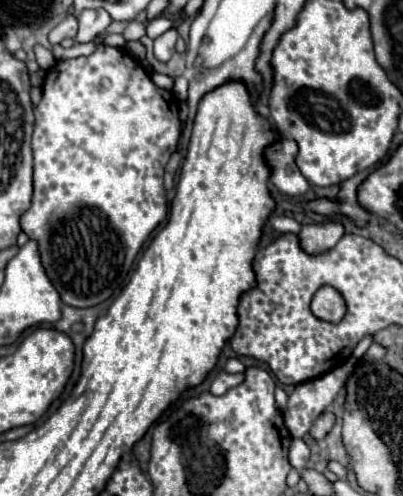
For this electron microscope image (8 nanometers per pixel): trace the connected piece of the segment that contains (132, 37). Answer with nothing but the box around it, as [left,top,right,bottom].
[123,21,145,41]

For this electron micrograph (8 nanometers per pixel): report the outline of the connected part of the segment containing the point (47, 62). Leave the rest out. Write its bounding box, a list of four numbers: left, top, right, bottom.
[35,45,55,69]

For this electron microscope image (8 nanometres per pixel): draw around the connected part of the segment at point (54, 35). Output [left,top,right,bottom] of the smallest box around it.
[49,15,77,45]

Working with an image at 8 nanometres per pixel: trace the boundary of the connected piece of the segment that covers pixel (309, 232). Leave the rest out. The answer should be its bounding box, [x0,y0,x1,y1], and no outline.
[299,221,345,253]

